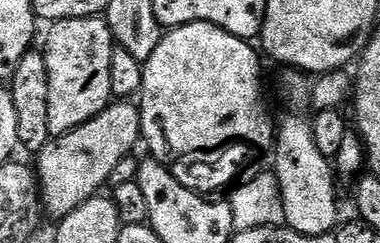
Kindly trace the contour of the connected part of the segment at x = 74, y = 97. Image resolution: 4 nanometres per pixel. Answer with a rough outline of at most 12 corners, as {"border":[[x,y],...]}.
{"border":[[104,18],[58,19],[43,54],[51,136],[113,99]]}

